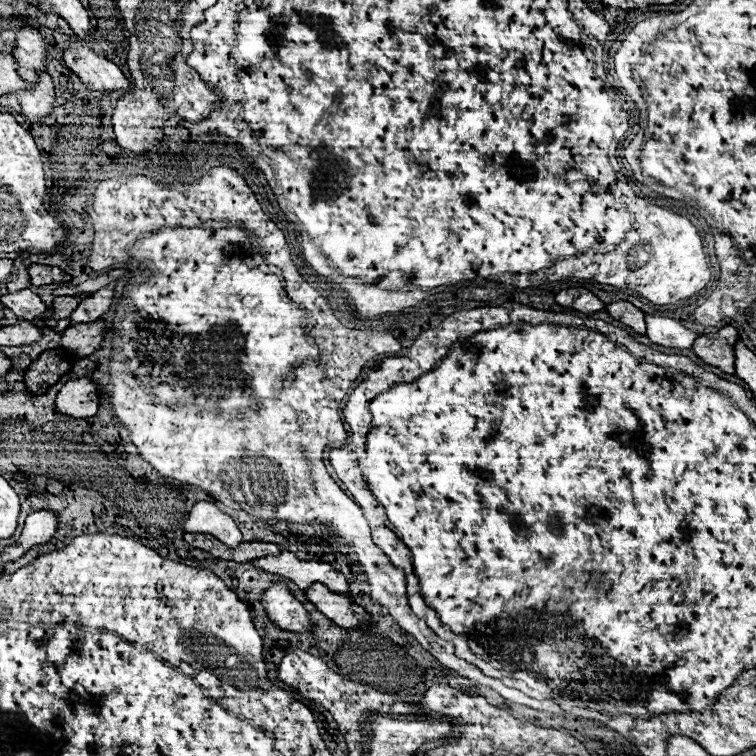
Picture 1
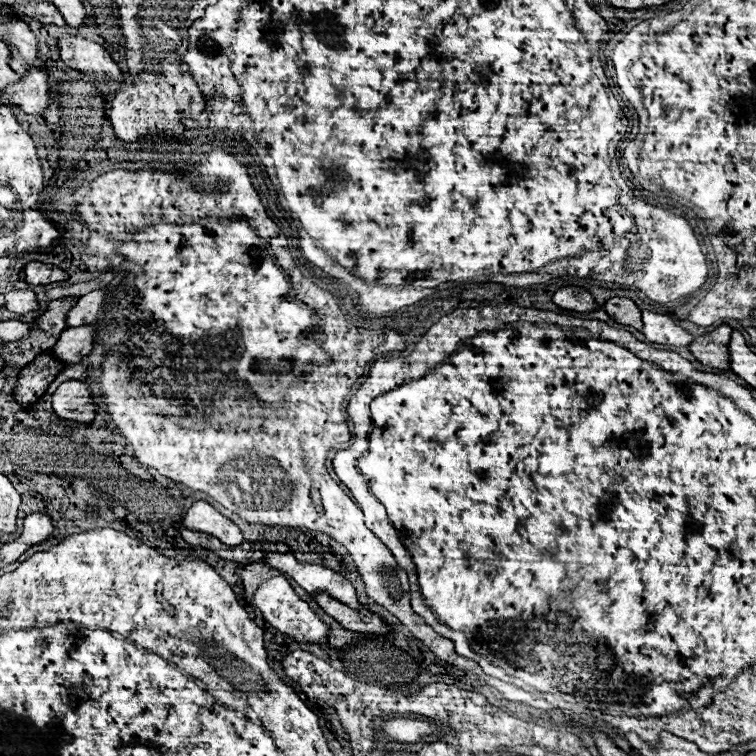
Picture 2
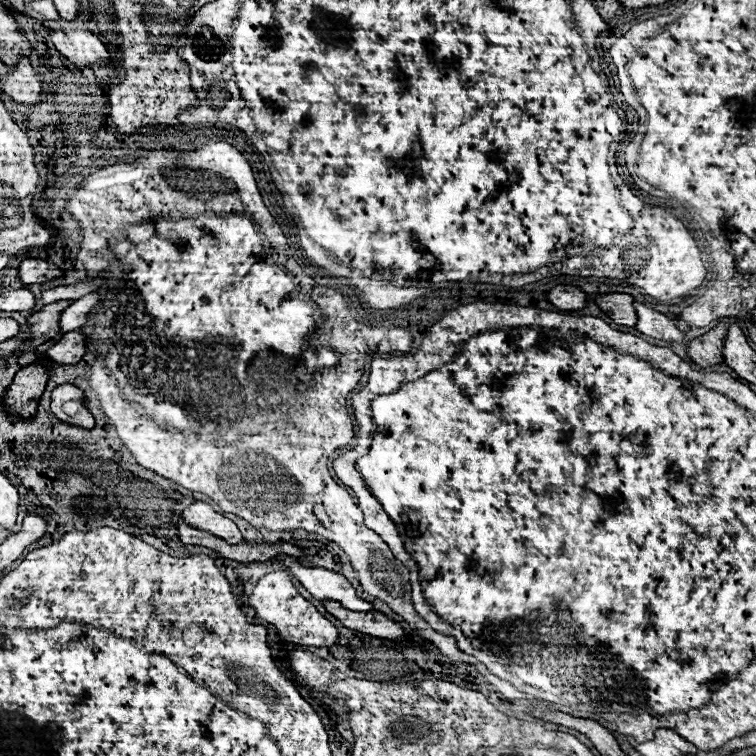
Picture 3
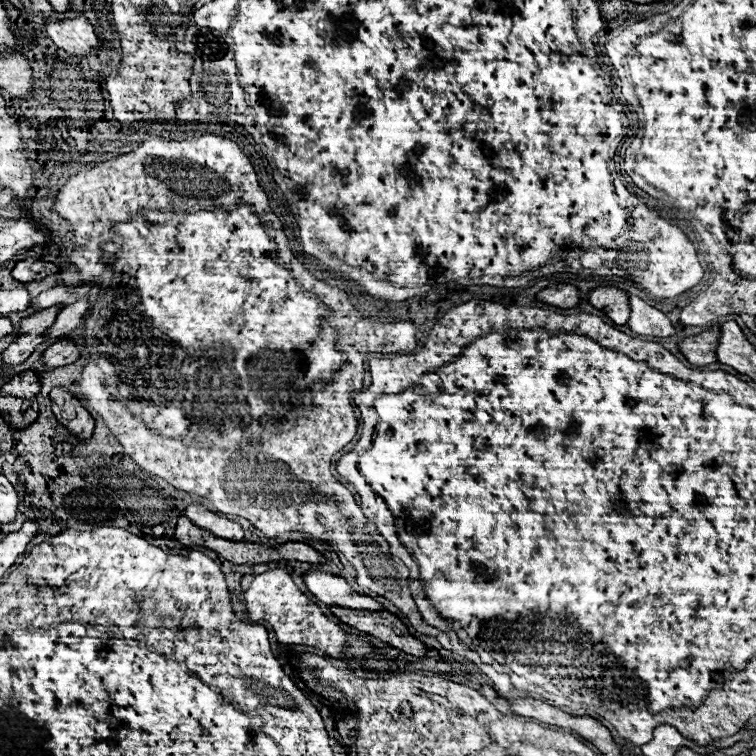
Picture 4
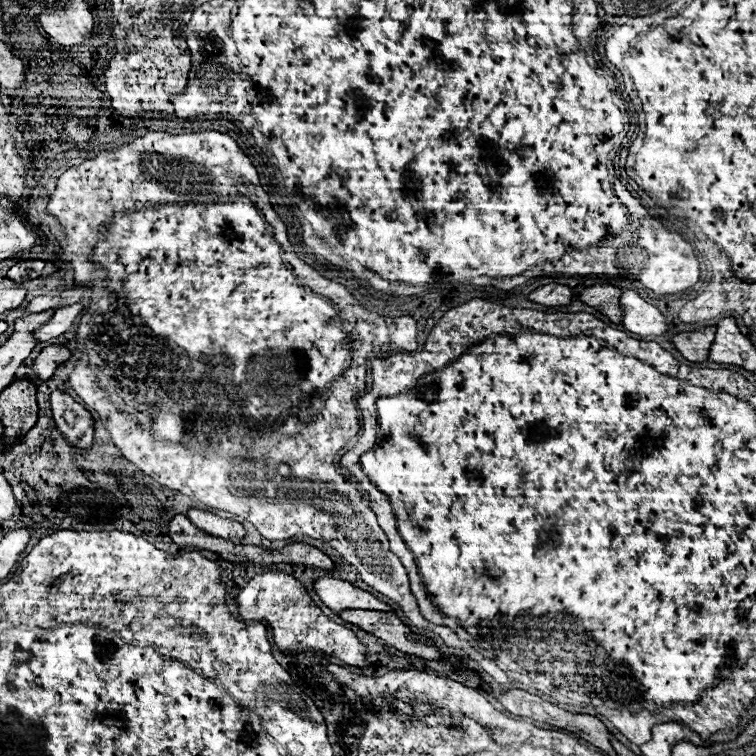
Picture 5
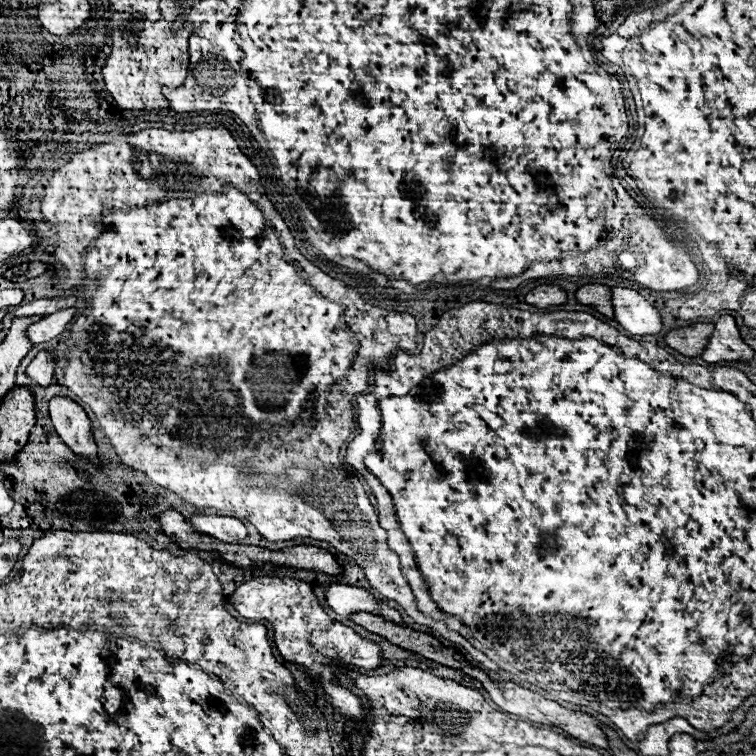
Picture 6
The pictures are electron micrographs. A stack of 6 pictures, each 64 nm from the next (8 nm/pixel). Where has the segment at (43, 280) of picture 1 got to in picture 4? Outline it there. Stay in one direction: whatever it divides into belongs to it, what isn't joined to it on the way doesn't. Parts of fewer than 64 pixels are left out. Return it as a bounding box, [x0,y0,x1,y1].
[12,258,58,282]

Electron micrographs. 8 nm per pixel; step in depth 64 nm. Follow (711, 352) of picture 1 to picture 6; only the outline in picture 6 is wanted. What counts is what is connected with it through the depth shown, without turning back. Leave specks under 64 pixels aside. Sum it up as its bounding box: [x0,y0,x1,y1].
[664,322,714,356]

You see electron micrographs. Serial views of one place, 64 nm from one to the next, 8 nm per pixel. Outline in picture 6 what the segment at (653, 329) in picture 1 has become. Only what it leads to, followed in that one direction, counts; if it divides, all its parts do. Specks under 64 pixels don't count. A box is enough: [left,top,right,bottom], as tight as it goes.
[612,288,662,334]

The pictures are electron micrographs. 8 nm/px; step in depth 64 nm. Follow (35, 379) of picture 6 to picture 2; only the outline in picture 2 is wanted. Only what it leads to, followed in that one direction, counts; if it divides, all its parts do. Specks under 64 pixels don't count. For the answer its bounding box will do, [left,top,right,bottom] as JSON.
[52,326,96,364]

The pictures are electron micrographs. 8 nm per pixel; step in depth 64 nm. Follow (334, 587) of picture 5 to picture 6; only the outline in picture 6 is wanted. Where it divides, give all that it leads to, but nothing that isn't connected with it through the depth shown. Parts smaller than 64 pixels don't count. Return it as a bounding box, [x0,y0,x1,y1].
[326,584,404,624]

